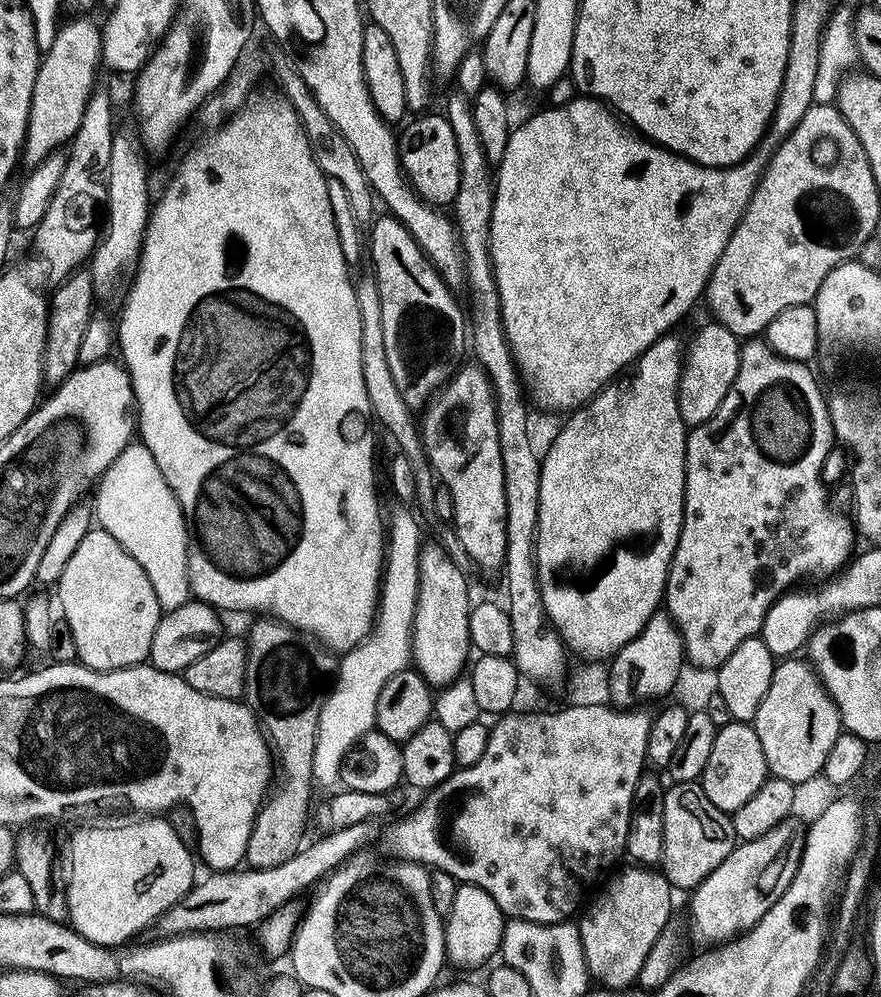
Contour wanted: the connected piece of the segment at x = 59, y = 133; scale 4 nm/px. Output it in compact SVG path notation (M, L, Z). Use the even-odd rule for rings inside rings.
M72 20L53 38L49 48L47 45L40 61L40 68L36 71L36 81L32 91L30 114L28 115L28 130L24 134L22 145L22 160L23 162L25 160L28 166L41 164L47 156L53 155L57 150L60 150L60 147L63 149L76 137L76 131L80 128L82 114L86 110L88 99L97 87L96 71L101 71L102 68L101 39L101 29L94 21Z

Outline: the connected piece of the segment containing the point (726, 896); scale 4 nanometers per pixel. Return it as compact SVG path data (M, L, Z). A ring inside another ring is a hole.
M785 818L766 834L737 843L735 850L694 889L692 896L692 932L704 946L719 946L749 932L782 898L786 886L798 870L804 849L805 825L796 818Z

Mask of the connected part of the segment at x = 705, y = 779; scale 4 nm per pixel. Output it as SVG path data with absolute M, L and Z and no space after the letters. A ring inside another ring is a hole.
M733 722L717 727L710 758L698 783L706 790L706 798L710 798L718 810L731 814L738 810L738 806L754 798L758 786L762 786L769 775L766 754L762 754L762 742L758 742L755 727L748 722Z

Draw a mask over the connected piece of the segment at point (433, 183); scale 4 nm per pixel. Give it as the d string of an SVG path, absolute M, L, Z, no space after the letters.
M440 114L440 116L420 116L413 124L407 124L403 125L403 127L405 126L404 133L402 131L399 133L398 147L400 149L400 166L408 183L425 203L431 206L451 205L458 194L458 182L460 181L460 151L451 122L447 115Z

